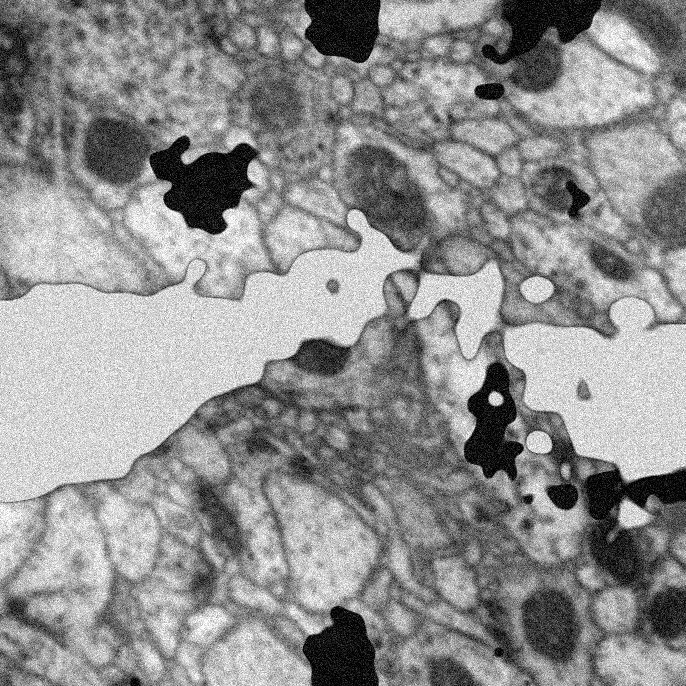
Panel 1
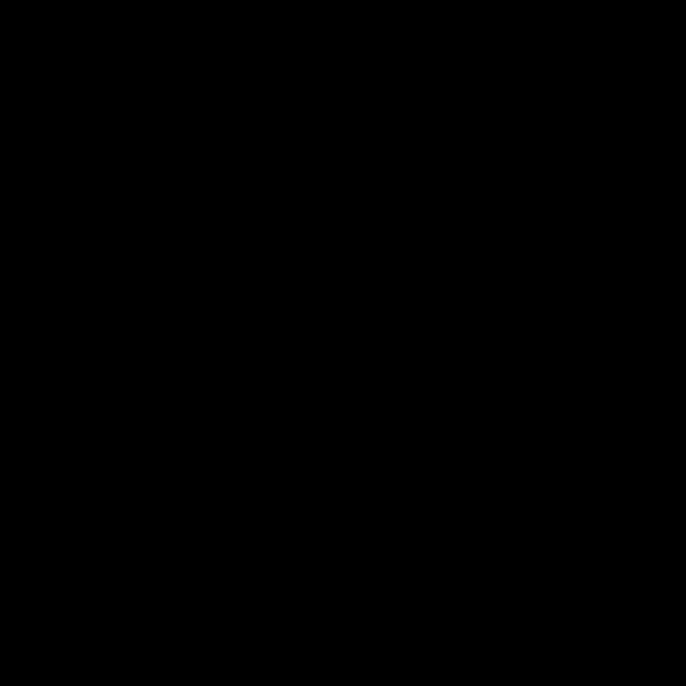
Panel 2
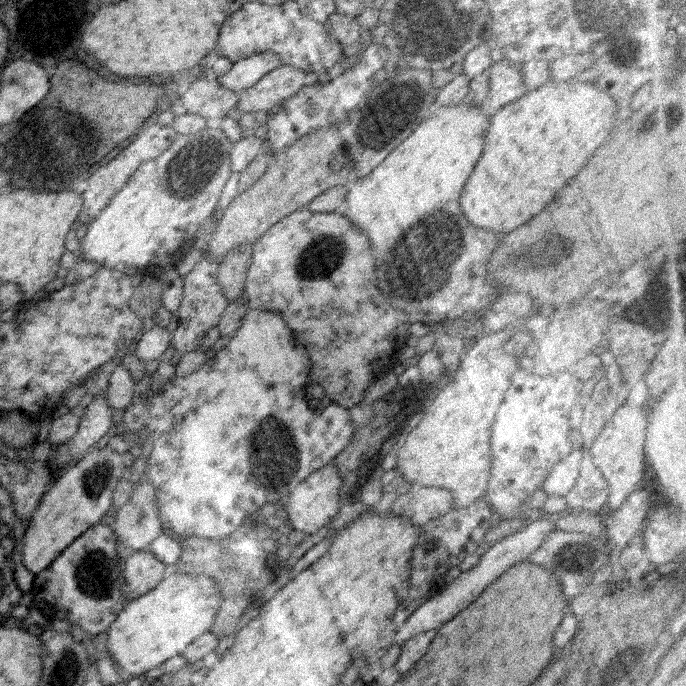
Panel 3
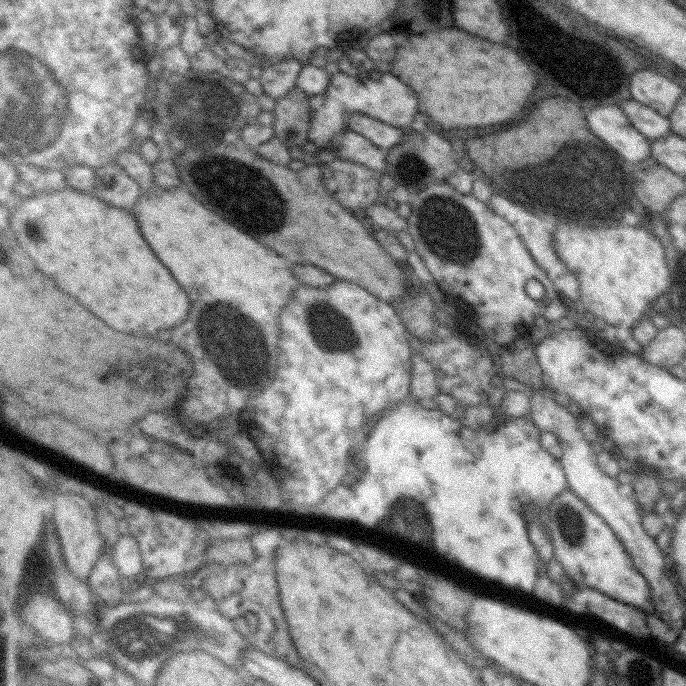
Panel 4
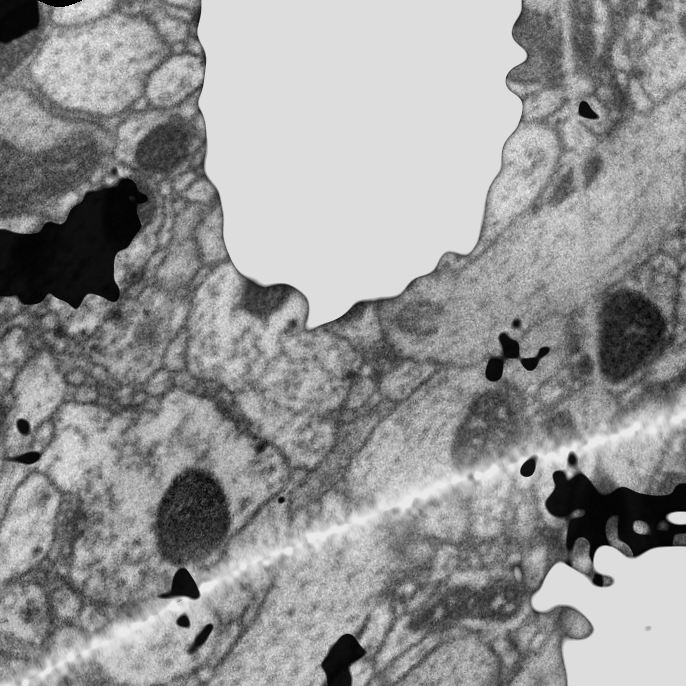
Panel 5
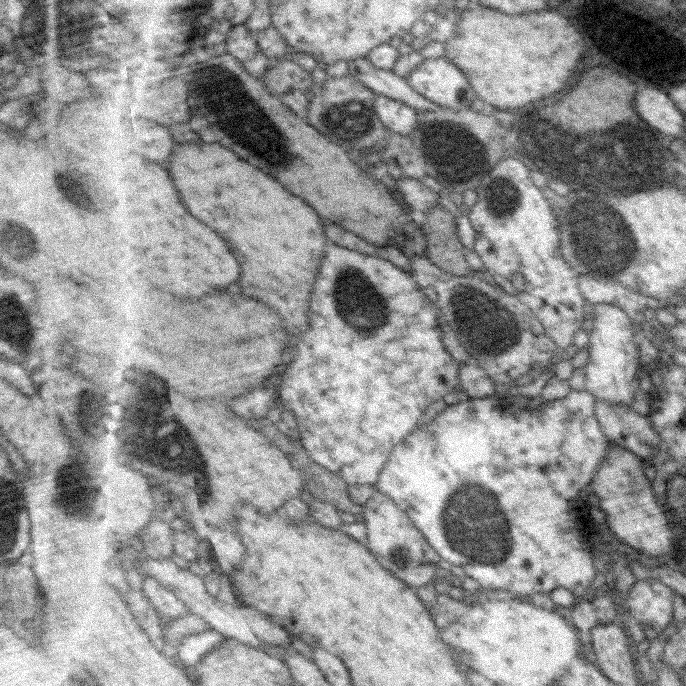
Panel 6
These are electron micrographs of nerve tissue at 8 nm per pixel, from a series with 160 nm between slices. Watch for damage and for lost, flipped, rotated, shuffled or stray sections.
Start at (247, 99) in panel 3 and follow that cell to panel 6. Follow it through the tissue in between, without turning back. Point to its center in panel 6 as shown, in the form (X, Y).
(396, 118)

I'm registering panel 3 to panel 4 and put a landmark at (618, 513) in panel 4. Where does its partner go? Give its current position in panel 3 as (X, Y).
(61, 461)

